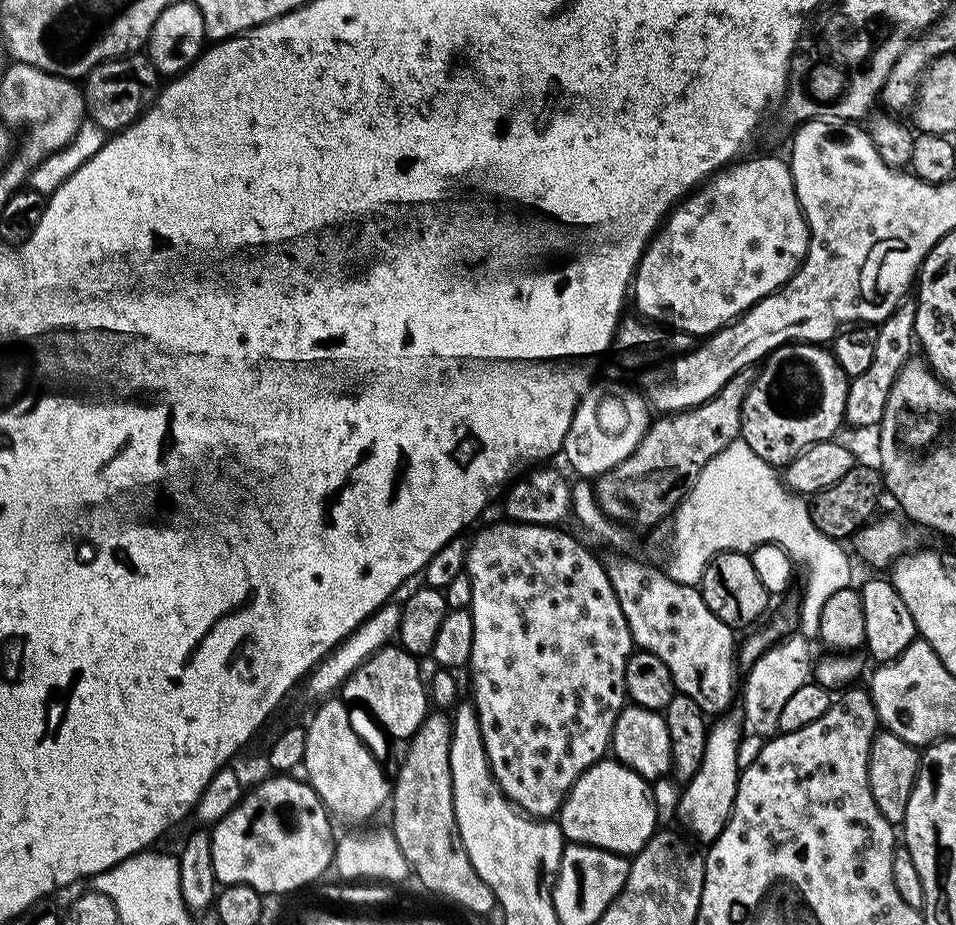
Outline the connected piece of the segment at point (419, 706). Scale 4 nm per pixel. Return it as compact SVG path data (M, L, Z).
M385 646L362 662L342 685L343 699L349 705L361 704L393 736L407 741L422 726L430 711L425 677L420 677L421 661L399 646Z

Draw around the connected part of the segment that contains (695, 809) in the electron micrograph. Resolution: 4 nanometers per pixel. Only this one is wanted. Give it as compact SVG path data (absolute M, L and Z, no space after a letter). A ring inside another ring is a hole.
M724 714L709 727L706 754L702 754L702 766L683 785L684 793L676 804L676 812L680 815L681 822L697 836L697 841L711 842L718 839L732 817L732 807L736 801L736 791L740 789L742 771L742 724L739 719L737 720L732 714Z

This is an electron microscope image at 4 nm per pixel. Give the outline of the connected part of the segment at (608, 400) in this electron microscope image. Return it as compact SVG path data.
M616 384L593 385L585 392L575 410L575 416L568 424L568 432L562 442L562 456L571 468L582 478L598 478L616 468L633 453L648 430L650 409L639 391Z

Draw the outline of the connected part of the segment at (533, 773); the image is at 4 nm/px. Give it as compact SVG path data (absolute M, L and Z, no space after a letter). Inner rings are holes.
M503 522L484 528L472 540L468 548L468 567L466 573L472 580L473 638L470 669L472 668L472 701L479 718L479 726L488 755L492 776L504 792L504 796L525 816L533 818L552 818L564 805L568 791L576 785L576 779L584 775L593 766L605 759L612 743L612 731L618 714L626 706L624 679L627 660L634 653L630 626L626 626L626 614L618 606L614 586L606 574L601 557L596 557L588 548L583 548L574 537L560 526L546 524L518 524Z

